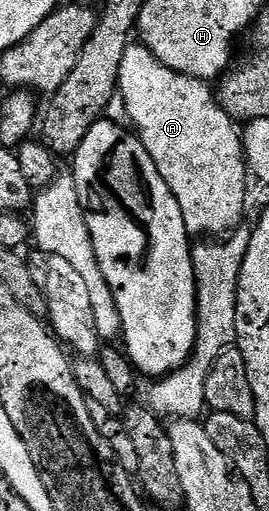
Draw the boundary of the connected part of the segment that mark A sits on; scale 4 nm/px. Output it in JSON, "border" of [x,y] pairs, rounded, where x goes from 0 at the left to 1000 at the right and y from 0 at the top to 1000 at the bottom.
{"border":[[[483,88],[457,104],[457,127],[442,127],[435,174],[446,194],[472,205],[480,241],[502,250],[509,270],[546,292],[561,315],[576,315],[591,346],[621,354],[621,370],[636,370],[651,393],[665,393],[680,440],[695,440],[706,462],[836,464],[900,442],[911,342],[918,350],[903,264],[885,243],[807,200],[796,172],[766,157],[717,155],[606,127],[535,88]]]}

